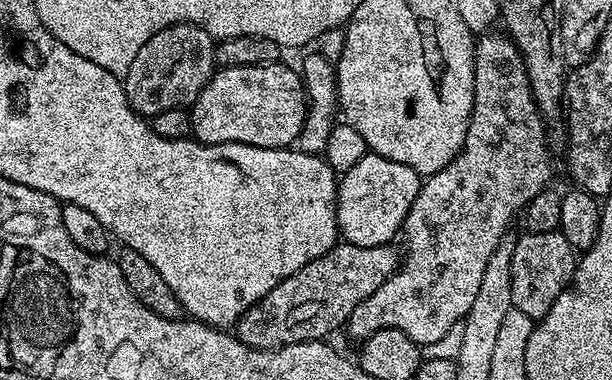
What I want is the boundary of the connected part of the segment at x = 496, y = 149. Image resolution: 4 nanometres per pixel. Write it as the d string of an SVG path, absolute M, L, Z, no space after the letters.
M496 30L481 35L476 40L474 106L466 130L466 142L462 142L462 150L446 167L421 183L418 198L414 198L414 206L410 206L410 214L404 219L400 267L350 314L346 332L356 342L362 342L383 328L397 328L411 340L431 342L442 338L450 326L463 321L478 294L478 286L482 286L486 262L490 262L490 254L494 254L497 246L509 235L512 219L521 215L534 194L549 187L552 156L548 153L548 136L544 127L546 121L532 97L530 78L516 45L507 35L499 36Z

